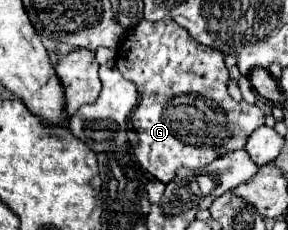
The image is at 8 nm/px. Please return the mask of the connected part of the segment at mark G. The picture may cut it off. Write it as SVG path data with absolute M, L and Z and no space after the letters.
M142 19L134 29L128 31L118 51L116 65L120 73L128 81L132 81L140 93L140 103L136 105L130 119L130 129L138 133L138 145L132 147L132 151L142 169L162 183L170 183L178 167L200 169L218 159L220 155L242 149L252 131L264 125L264 113L258 105L234 101L228 95L226 83L230 77L224 65L224 53L198 43L184 27L180 27L174 21L164 23L164 19L162 21Z

